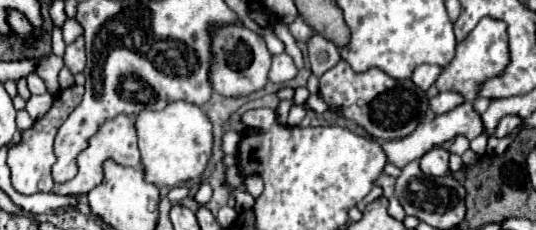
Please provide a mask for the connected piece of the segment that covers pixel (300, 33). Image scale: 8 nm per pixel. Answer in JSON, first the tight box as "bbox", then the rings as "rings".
{"bbox":[290,17,314,41],"rings":[[[298,17],[298,19],[290,25],[290,33],[292,33],[298,41],[308,41],[308,37],[310,37],[314,31],[312,31],[312,27],[308,27],[308,25],[304,23],[302,17]]]}

